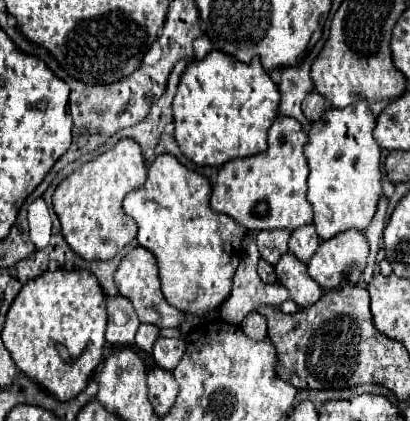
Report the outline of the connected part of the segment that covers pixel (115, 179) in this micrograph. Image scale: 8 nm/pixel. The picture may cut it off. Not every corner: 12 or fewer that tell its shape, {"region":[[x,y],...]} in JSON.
{"region":[[121,138],[55,188],[63,238],[111,260],[137,236],[123,200],[145,182]]}

